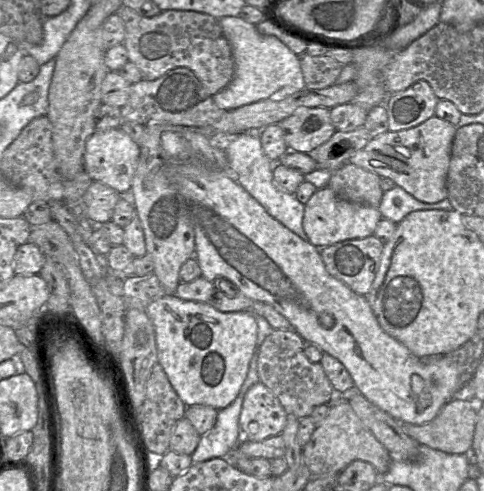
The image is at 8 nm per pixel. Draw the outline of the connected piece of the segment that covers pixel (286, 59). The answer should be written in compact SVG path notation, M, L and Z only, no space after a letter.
M240 16L221 17L219 24L232 49L234 76L227 87L213 96L217 107L231 111L247 104L281 96L285 92L296 92L305 88L298 55L276 36L260 34L256 25Z

